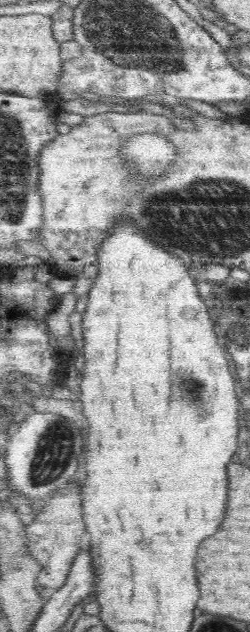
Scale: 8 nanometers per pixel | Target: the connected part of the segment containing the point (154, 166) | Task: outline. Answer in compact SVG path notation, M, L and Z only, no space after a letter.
M157 134L133 136L120 147L121 157L135 162L141 174L159 174L175 162L175 147Z

